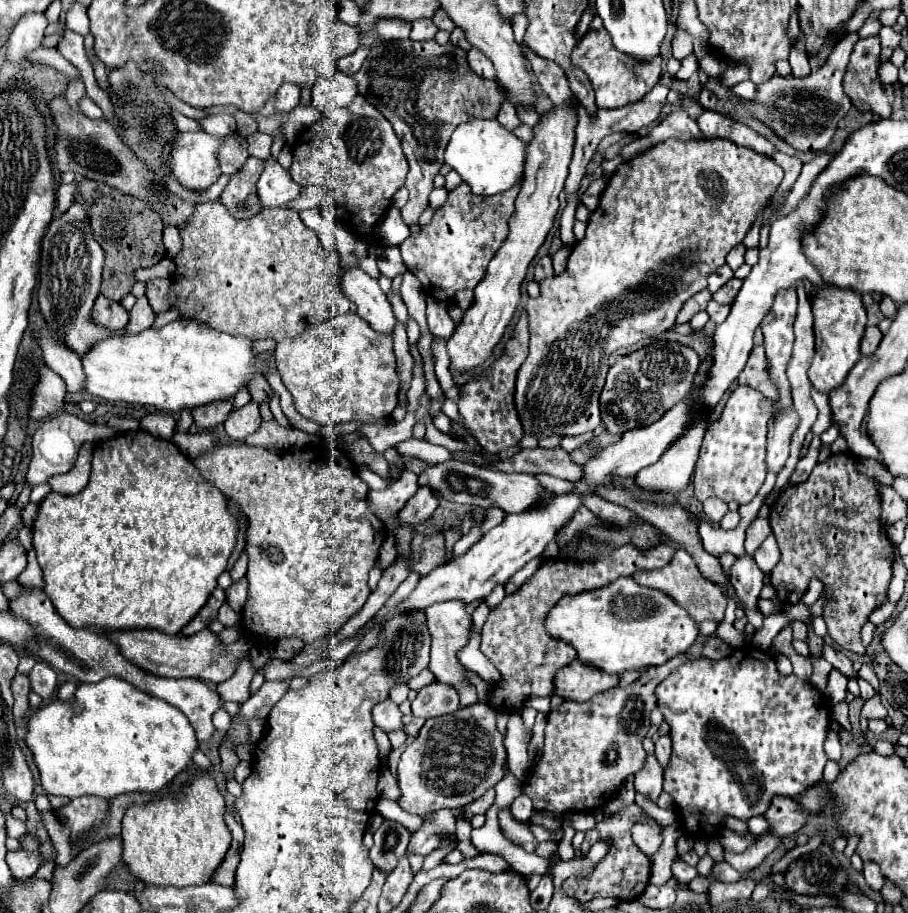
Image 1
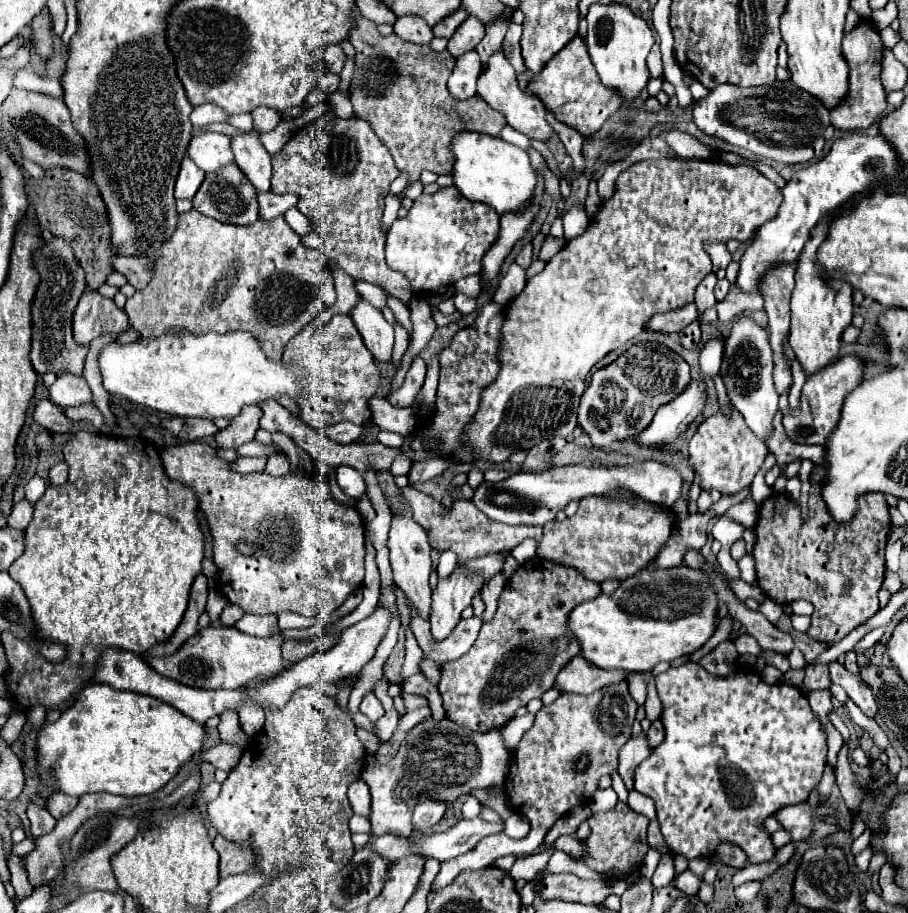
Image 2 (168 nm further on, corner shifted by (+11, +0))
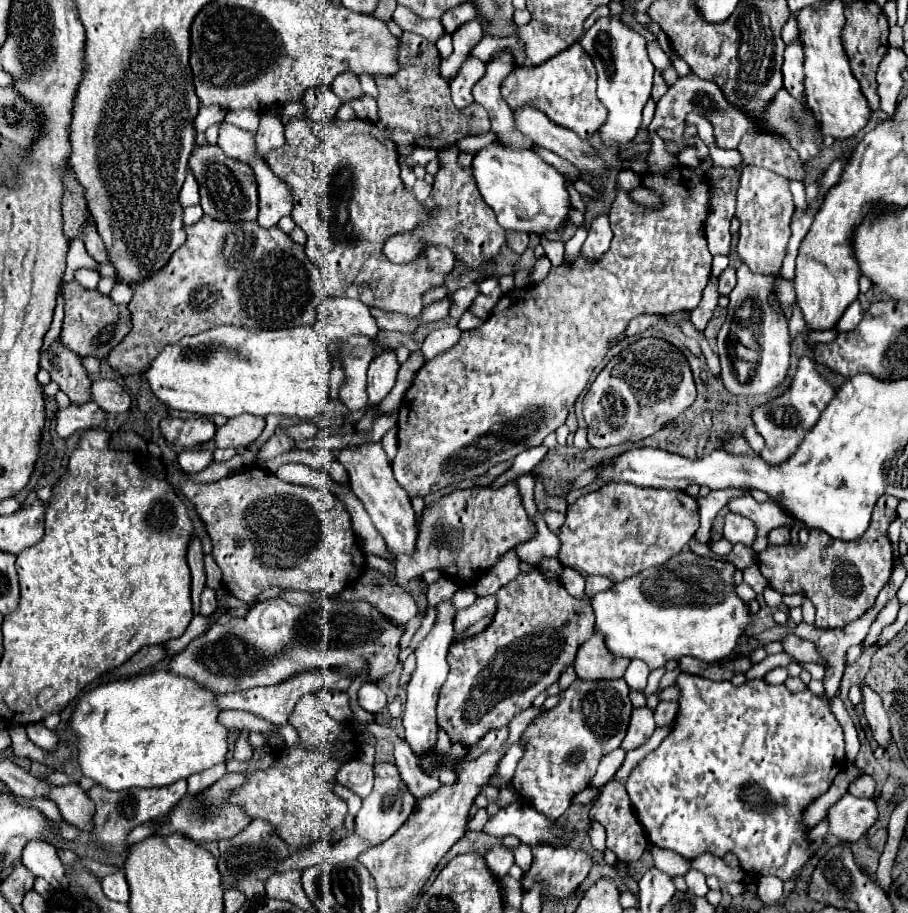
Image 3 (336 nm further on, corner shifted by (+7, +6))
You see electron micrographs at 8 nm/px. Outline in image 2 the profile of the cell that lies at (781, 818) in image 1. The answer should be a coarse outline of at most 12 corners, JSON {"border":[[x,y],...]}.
{"border":[[808,803],[786,805],[774,817],[792,841],[804,841],[814,829],[812,817],[832,813],[814,811]]}

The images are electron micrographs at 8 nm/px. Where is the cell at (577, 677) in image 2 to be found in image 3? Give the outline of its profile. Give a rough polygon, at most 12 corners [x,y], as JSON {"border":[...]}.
{"border":[[604,635],[580,645],[574,659],[578,679],[620,679],[628,657],[612,655]]}

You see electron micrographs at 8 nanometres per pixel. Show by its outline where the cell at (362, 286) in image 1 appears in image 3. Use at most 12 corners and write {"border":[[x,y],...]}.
{"border":[[384,351],[368,367],[368,405],[394,387],[396,353]]}

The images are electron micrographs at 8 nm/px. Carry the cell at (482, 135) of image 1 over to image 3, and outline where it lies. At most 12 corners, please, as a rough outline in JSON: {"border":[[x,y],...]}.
{"border":[[490,143],[478,191],[502,229],[560,231],[568,179],[534,151]]}

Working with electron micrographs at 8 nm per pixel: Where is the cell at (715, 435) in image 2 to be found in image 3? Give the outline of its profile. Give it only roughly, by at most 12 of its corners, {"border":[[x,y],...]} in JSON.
{"border":[[736,435],[732,441],[724,441],[720,445],[726,451],[742,453],[754,453],[748,447],[746,439]]}

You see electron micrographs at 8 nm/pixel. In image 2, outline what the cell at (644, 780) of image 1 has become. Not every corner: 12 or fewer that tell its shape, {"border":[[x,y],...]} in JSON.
{"border":[[640,733],[620,749],[618,773],[634,789],[634,773],[650,755]]}

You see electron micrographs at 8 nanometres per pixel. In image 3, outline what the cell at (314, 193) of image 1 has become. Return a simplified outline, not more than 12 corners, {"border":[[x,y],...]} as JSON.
{"border":[[252,159],[260,195],[258,223],[270,229],[292,213],[292,193]]}

